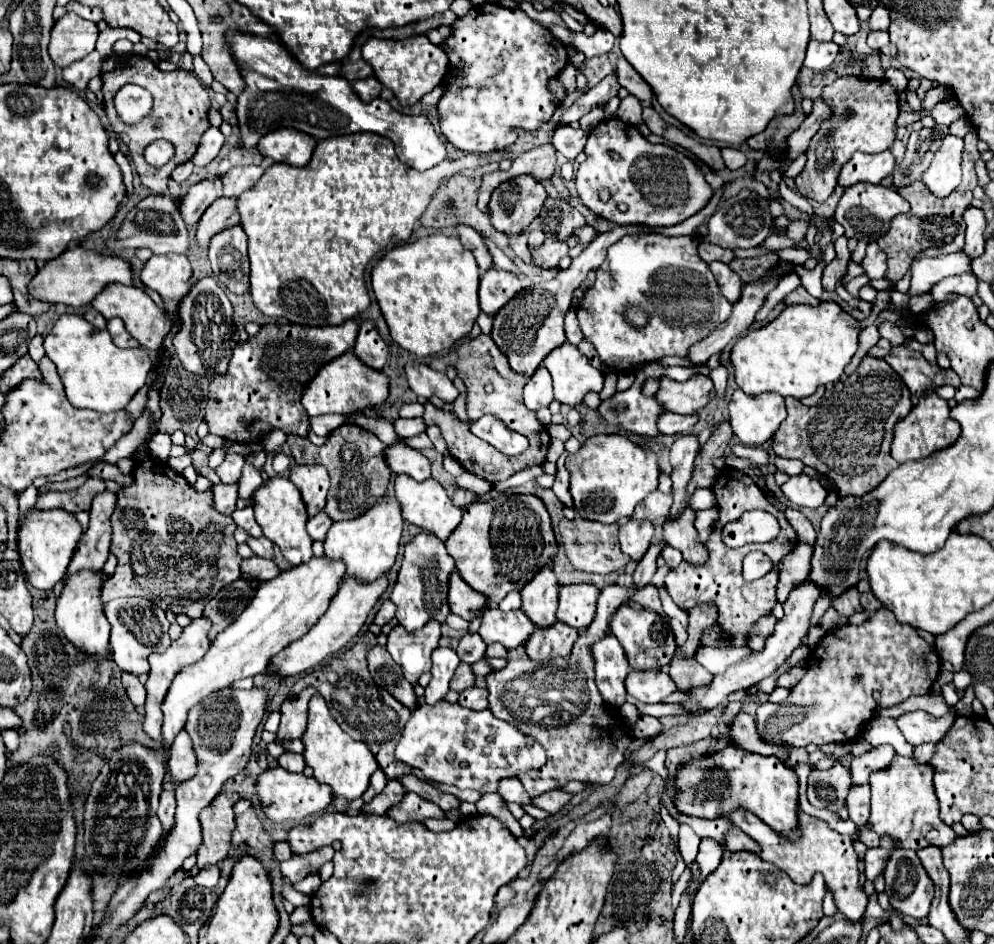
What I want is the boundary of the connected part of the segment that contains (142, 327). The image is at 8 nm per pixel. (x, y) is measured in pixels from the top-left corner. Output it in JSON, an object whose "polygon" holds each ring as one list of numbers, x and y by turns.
{"polygon":[[108,283,96,297,94,301,90,303,98,313,102,313,106,319,114,319,114,317,120,317,126,325,126,331,136,339,140,341,142,347,148,347,152,351,156,351,166,335,172,331,172,323,170,319,166,317,164,311,160,311,156,307,156,303,150,299,150,295,140,289,140,287,128,287,128,285,122,285,122,283]]}

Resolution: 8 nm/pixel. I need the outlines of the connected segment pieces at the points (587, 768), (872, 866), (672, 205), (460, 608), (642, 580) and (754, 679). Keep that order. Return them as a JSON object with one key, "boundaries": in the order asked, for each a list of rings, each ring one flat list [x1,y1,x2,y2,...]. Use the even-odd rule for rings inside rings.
{"boundaries":[[[608,585,598,597,598,611,592,625,580,633,572,653,566,657,566,667,558,667,558,661,548,665,530,659,508,661,504,669,490,671,486,675,488,683,488,701,494,717,512,723,524,735,536,739,546,751,546,765,538,773,528,773,530,779,520,779,530,797,552,791,558,785,564,785,572,779,590,781,590,783,610,783,614,771,626,759,626,751,632,743,628,729,616,725,616,717,606,709,606,703,600,697,600,691,594,683,592,657,588,655,588,643,600,639,608,629,610,615,630,599,630,591],[532,695,540,695,540,703,528,701]],[[882,835,882,837,880,837,880,845,866,851,866,857,864,857,864,859,866,859,866,879,868,879,868,881,874,883,876,877,884,873,890,855,892,855,898,847,900,847,900,845,898,845,896,839,892,839,890,835]],[[602,121,596,131,588,135,584,153,586,161,576,171,576,189,582,203,598,217,612,221,616,225,648,225,648,227,668,227,682,223,690,215,698,213,712,197,712,187,706,183,700,167,676,151,670,145,650,143,636,127,624,125,620,133,608,131,608,123],[608,151,620,153,620,161,612,161],[608,189,610,201,602,201,598,191],[616,203,628,203,628,211,620,211]],[[452,571,450,581,448,581,448,605,450,611,460,615,462,619,470,621,478,609,482,609,488,601,484,599,484,595,476,593,472,587,468,587,468,583,464,583,458,575,458,571]],[[662,539,656,541,656,543,646,551,646,555,638,561,638,567,636,567,634,575,632,575,636,587,644,587,644,585,650,583,650,579,652,579,652,575,654,575,654,571,656,571,656,559,658,559,660,549,662,549,664,545,666,545,666,543,664,543]],[[804,579,802,583,798,583,798,585,790,591,790,595,788,595,788,599,786,599,786,603,784,603,784,617,776,623,774,633,772,633,772,637,768,639,764,651,752,653,752,655,750,655,748,659,744,659,742,663,732,665,726,673,716,675,710,685,692,689,692,697,690,697,686,703,682,703,682,705,684,705,688,711,712,709,712,707,716,707,718,703,724,703,726,697,728,697,732,691,748,689,748,687,752,687,754,683,758,683,760,679,772,675,782,663,786,663,786,659,792,655,792,651,802,645,802,641,804,641,806,633,808,633,812,609,814,609,814,603,816,603,818,597,820,597,820,587,818,587,812,579]]]}

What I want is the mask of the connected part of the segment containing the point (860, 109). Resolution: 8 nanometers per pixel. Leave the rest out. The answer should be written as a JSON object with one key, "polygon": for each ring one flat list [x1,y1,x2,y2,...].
{"polygon":[[842,75,832,85,826,85,820,93,824,103,832,109,832,117,824,119,818,133,812,137,806,151,806,167,794,179,800,195,826,201,836,187,836,177,842,165,852,157,852,153,880,153,892,147,896,137,896,117,898,117,898,93,886,79,860,79,856,75]]}

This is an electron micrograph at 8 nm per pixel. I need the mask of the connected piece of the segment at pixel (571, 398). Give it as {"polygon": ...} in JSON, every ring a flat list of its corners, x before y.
{"polygon":[[568,341,546,355,544,367,554,381,554,397,570,407,578,405,588,391,600,391,604,383,602,373]]}

